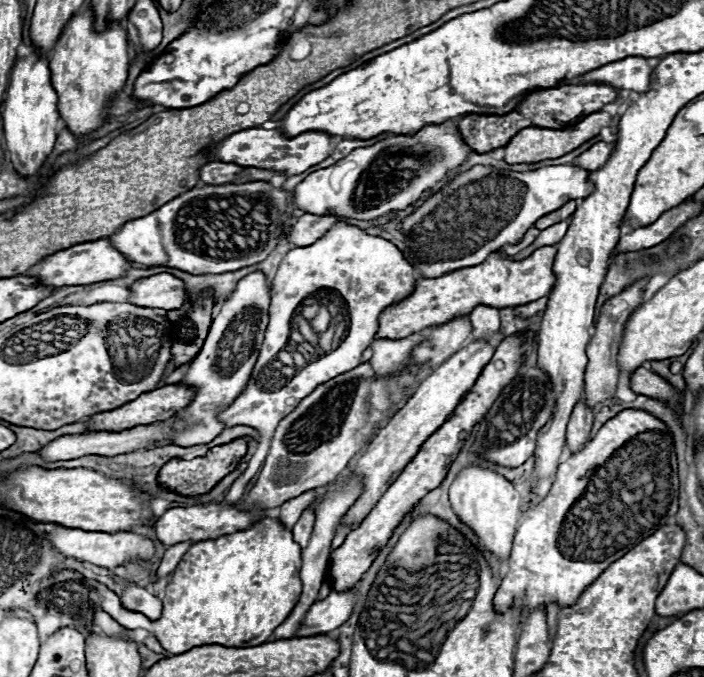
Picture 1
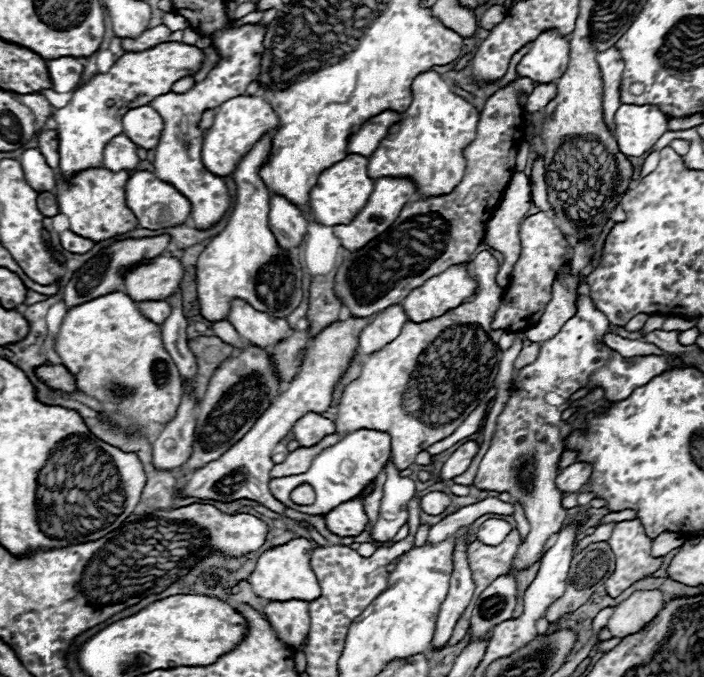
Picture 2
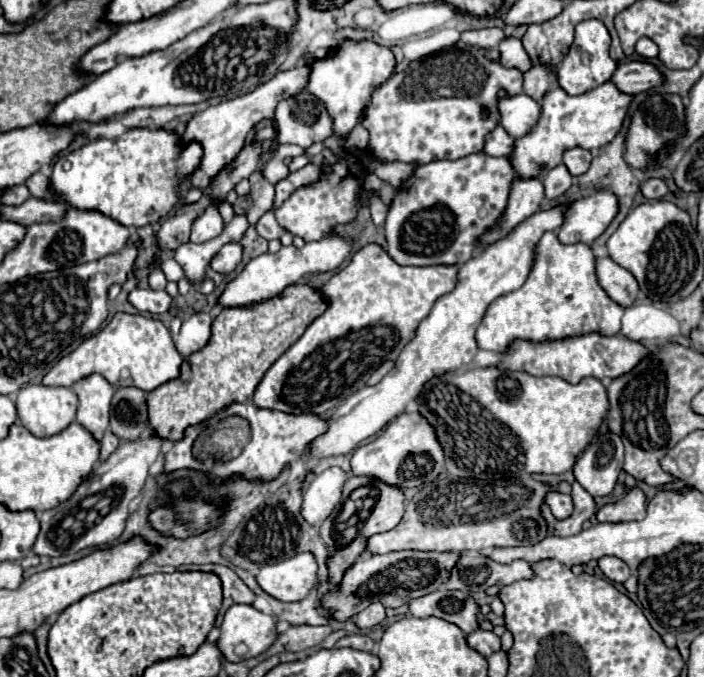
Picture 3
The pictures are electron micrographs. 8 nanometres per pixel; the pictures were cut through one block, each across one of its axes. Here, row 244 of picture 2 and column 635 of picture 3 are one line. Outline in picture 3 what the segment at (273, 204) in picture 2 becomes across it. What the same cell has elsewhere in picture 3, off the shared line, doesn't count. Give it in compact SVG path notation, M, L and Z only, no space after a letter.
M596 258L596 276L604 292L620 306L630 306L638 296L638 282L634 276L616 264L612 258Z

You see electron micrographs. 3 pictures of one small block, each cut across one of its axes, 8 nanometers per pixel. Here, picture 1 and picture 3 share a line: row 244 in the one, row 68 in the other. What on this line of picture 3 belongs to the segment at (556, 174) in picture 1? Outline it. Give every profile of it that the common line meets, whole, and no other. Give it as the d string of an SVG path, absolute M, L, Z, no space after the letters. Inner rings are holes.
M476 46L466 48L450 48L446 52L428 56L424 60L412 62L404 72L394 74L384 86L380 86L368 108L368 116L364 118L364 128L370 132L370 150L378 160L400 160L400 162L416 162L428 164L438 158L456 160L468 156L472 152L482 152L486 134L498 124L498 90L504 88L508 96L522 92L522 72L506 70L500 62L492 62L484 58L484 52ZM482 106L490 108L488 118L482 118Z

